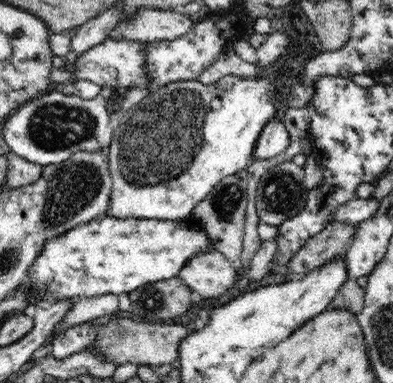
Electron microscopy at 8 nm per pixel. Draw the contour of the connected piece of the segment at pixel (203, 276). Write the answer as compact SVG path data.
M216 249L197 252L181 267L176 278L186 284L195 297L219 297L237 279L236 264Z

